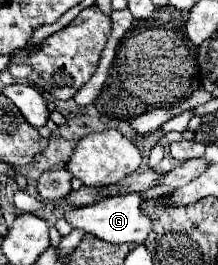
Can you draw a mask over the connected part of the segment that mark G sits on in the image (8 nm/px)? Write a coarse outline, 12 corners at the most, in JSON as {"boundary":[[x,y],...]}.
{"boundary":[[110,196],[68,210],[72,228],[110,244],[142,244],[150,218],[142,198]]}

